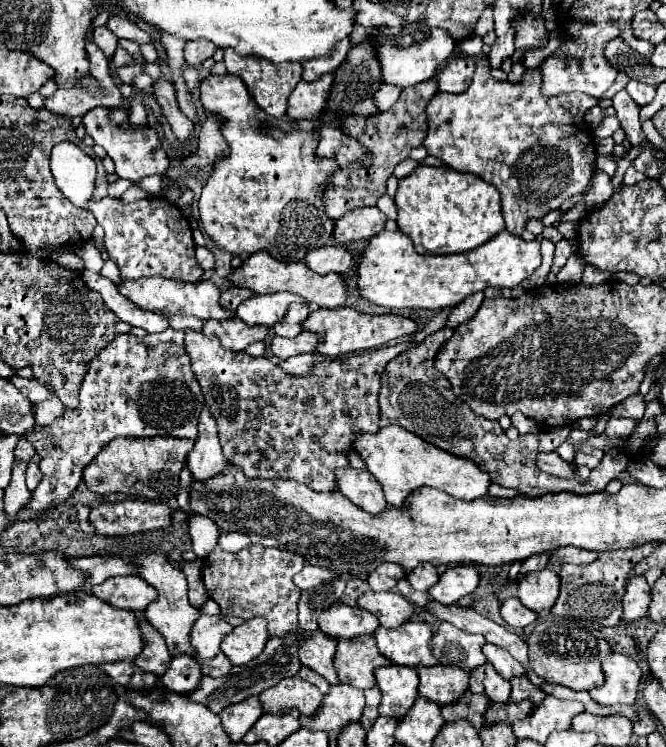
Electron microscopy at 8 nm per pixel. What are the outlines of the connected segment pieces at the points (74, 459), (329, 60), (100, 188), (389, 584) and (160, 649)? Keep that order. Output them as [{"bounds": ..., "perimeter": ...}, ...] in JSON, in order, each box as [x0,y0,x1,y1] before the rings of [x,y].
[{"bounds":[18,327,204,521],"perimeter":[[[168,327],[162,333],[146,335],[142,339],[132,333],[116,337],[106,349],[98,353],[96,359],[92,359],[90,369],[82,381],[78,399],[80,403],[76,409],[64,409],[62,417],[58,417],[52,425],[34,425],[32,433],[24,435],[28,441],[32,441],[36,453],[42,459],[40,471],[44,473],[44,479],[32,491],[30,503],[22,511],[18,511],[18,521],[28,521],[34,515],[48,513],[52,507],[62,505],[82,481],[84,465],[88,465],[88,461],[92,461],[100,453],[100,449],[116,437],[166,435],[166,437],[186,437],[194,441],[198,437],[198,415],[204,403],[202,389],[192,373],[188,353],[184,351],[184,331],[176,331],[172,327]]]},{"bounds":[302,37,350,81],"perimeter":[[[344,37],[344,41],[338,41],[336,43],[336,49],[330,55],[302,61],[302,67],[304,67],[302,79],[304,81],[316,81],[318,77],[322,77],[326,73],[334,73],[334,69],[338,69],[340,63],[346,59],[348,49],[350,49],[350,39]]]},{"bounds":[94,159,108,201],"perimeter":[[[96,159],[98,163],[98,179],[96,179],[96,191],[94,191],[94,201],[100,201],[108,195],[108,181],[106,181],[106,169],[102,165],[100,159]]]},{"bounds":[368,563,404,591],"perimeter":[[[382,563],[368,575],[368,585],[372,591],[390,591],[396,587],[400,577],[404,577],[404,569],[400,565]]]},{"bounds":[134,617,172,677],"perimeter":[[[140,617],[138,625],[140,625],[140,631],[144,633],[146,645],[144,645],[142,653],[134,659],[134,663],[144,671],[150,671],[150,673],[156,673],[158,677],[162,677],[172,659],[168,653],[166,641],[164,641],[164,637],[160,637],[160,633],[156,629],[152,629],[152,625],[146,621],[146,617]]]}]

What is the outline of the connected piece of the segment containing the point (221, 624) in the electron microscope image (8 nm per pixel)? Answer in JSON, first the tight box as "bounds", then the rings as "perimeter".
{"bounds":[190,615,232,663],"perimeter":[[[218,615],[198,617],[190,633],[190,643],[196,651],[196,661],[204,663],[216,657],[220,653],[220,641],[228,631],[232,631],[232,627]]]}

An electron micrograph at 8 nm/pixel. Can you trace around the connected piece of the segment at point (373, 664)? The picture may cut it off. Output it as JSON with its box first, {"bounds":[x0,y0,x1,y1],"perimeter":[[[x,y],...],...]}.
{"bounds":[334,635,390,689],"perimeter":[[[372,635],[338,641],[334,669],[340,683],[348,683],[356,689],[370,689],[376,685],[374,669],[382,665],[390,665],[390,661],[376,649]]]}

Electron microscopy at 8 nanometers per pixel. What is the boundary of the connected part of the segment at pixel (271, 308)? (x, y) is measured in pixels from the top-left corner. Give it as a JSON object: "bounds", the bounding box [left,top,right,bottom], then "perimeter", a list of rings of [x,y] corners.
{"bounds":[236,293,304,327],"perimeter":[[[268,293],[268,295],[252,295],[250,299],[246,299],[238,309],[236,315],[246,323],[246,325],[266,325],[266,327],[274,327],[274,323],[278,323],[286,309],[288,303],[292,301],[300,301],[304,303],[300,297],[292,295],[292,293]]]}

